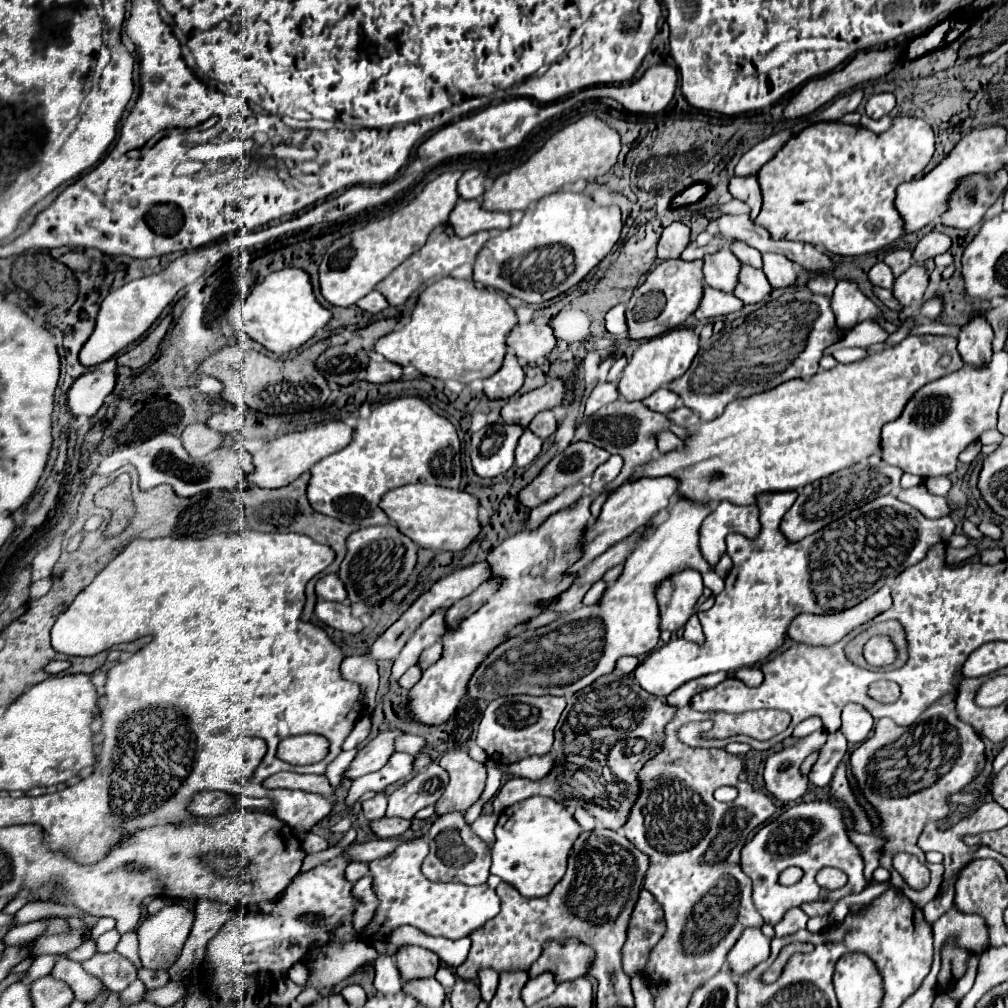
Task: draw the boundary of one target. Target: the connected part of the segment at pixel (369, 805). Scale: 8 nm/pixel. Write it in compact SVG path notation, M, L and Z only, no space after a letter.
M376 794L368 800L362 802L362 812L368 820L376 820L376 818L382 818L384 812L386 812L386 794Z

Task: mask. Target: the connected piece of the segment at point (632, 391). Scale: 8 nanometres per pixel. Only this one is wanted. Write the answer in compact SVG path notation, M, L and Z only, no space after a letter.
M672 328L658 338L642 342L622 372L618 384L620 396L628 402L634 402L634 400L644 400L658 388L666 388L672 380L676 380L688 370L688 364L692 364L698 350L700 350L700 336L696 334L694 328Z

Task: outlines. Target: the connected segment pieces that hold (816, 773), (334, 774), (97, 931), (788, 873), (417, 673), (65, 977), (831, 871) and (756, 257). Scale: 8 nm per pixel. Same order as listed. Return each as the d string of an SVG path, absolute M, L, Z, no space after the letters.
M840 730L834 732L834 734L828 734L828 740L826 740L824 748L820 750L818 760L816 760L816 764L812 766L812 770L808 774L810 782L820 786L820 788L828 786L834 772L836 772L836 768L838 768L838 764L844 758L844 754L846 754L846 738L844 738L844 734Z
M352 749L350 752L342 752L336 760L333 760L326 769L326 777L328 778L330 784L336 788L342 781L341 775L344 770L352 762L352 758L355 758L358 750Z
M101 917L98 919L96 926L91 929L91 938L96 940L98 936L103 934L104 932L110 931L114 929L116 926L116 920L112 917Z
M796 866L786 868L786 870L780 874L780 882L782 882L782 884L794 884L794 882L798 882L800 878L802 878L802 870L796 868Z
M410 666L410 668L404 672L404 676L398 680L398 684L400 684L402 688L410 690L410 688L420 680L420 676L422 676L422 670L420 670L418 666Z
M65 954L56 956L56 966L52 970L52 976L56 980L66 982L72 988L74 998L80 1002L90 1002L102 988L102 982L98 978L86 974L81 963L71 960Z
M822 868L816 876L816 882L826 890L836 890L848 882L848 876L838 868Z
M734 242L730 246L732 254L742 262L742 264L748 264L748 266L754 266L754 268L762 268L762 258L760 258L760 252L750 248L748 244L744 242Z

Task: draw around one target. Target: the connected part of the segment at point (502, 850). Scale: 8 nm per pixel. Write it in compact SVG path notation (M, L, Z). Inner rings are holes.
M534 796L514 806L508 806L500 814L496 824L496 842L492 846L490 872L500 876L504 882L514 884L514 888L526 898L546 896L564 876L566 860L580 832L582 830L572 814L552 798Z

